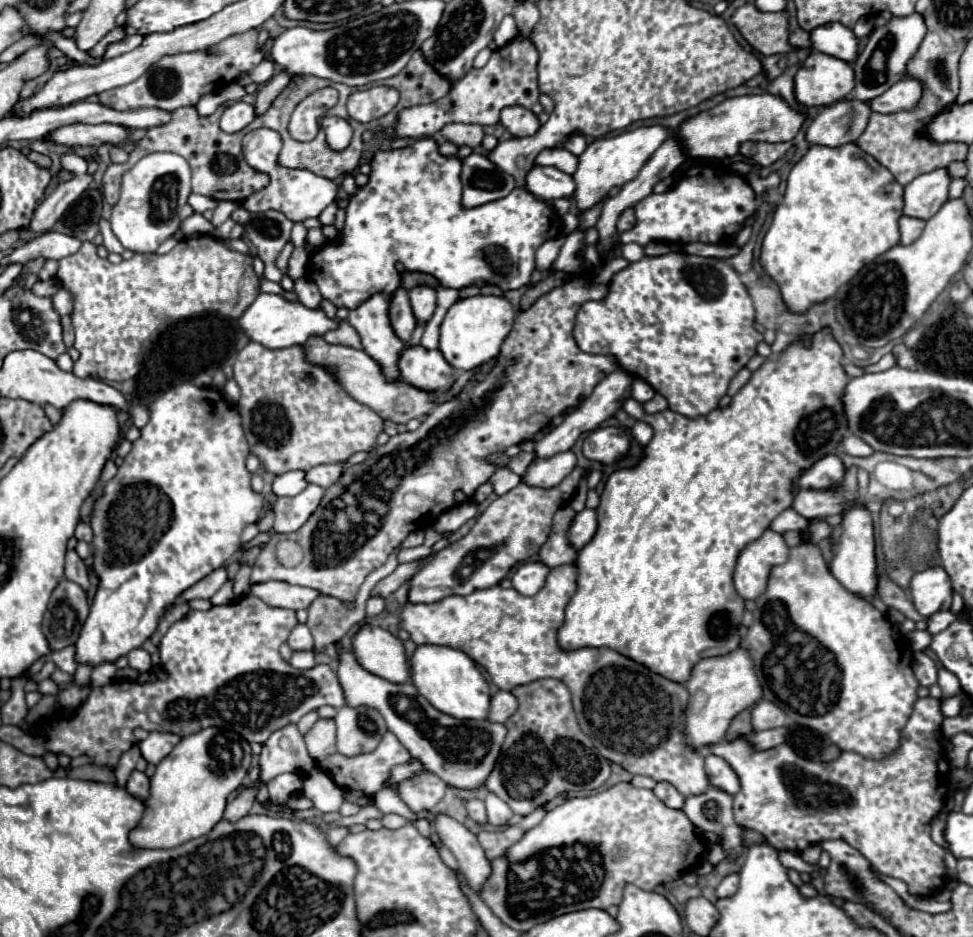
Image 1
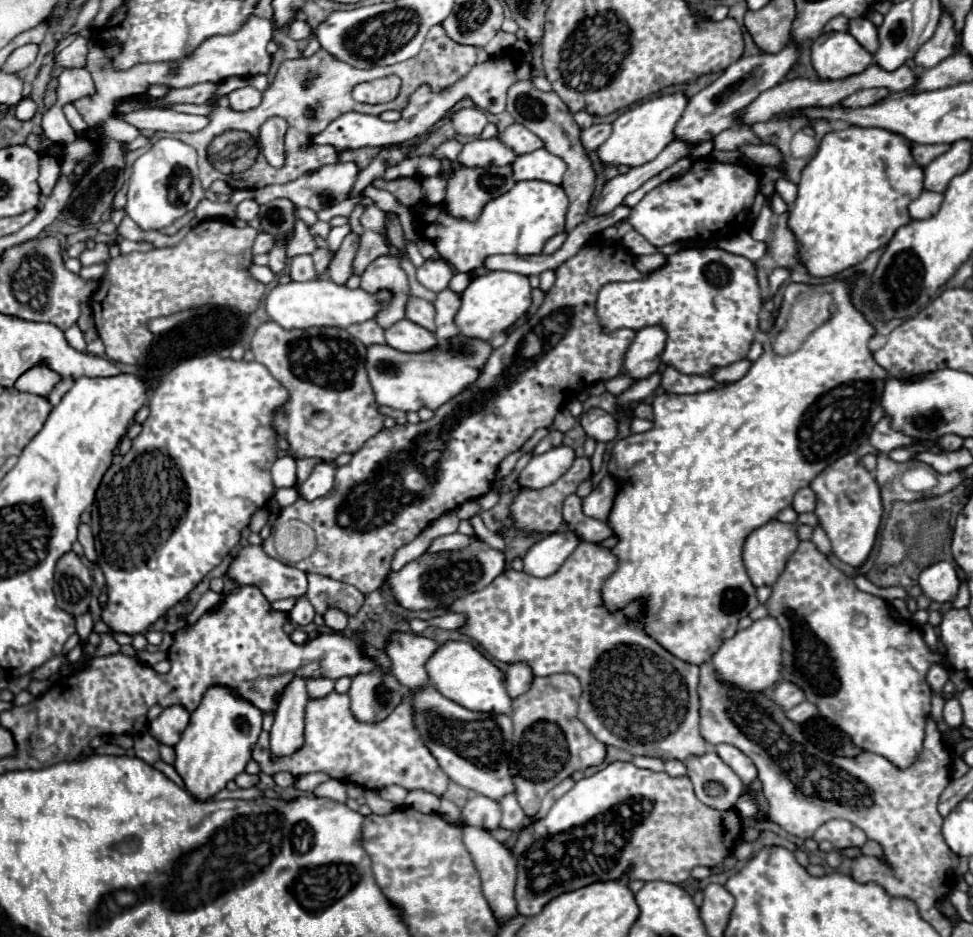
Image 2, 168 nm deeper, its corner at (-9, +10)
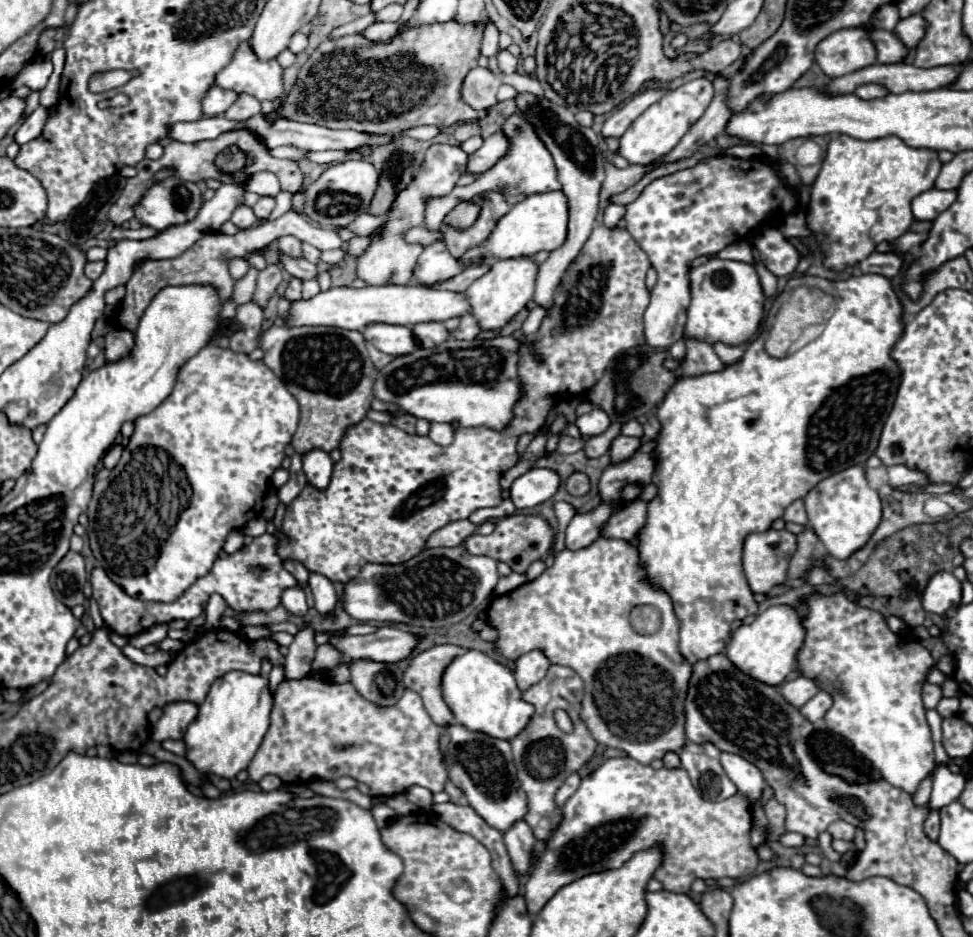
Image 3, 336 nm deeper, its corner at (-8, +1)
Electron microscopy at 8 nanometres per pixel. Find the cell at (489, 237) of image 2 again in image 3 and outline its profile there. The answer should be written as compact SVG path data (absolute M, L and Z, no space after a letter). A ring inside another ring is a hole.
M543 192L531 194L511 206L511 210L497 222L491 236L479 244L469 248L463 258L459 260L461 266L469 266L475 260L507 260L507 258L521 258L521 256L535 256L541 250L553 252L563 244L567 236L567 198L563 192Z

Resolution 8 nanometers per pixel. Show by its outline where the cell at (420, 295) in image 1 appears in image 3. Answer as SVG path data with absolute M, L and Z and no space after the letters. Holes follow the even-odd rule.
M437 240L425 246L423 254L417 260L413 276L421 286L431 288L437 282L457 276L459 272L461 272L459 262L447 252L447 246L443 244L443 240Z

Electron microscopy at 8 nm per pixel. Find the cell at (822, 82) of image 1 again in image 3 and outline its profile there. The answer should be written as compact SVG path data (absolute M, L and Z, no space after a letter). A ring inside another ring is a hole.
M845 28L829 34L817 44L815 62L829 78L851 74L859 68L875 64L875 48L867 40L867 30Z

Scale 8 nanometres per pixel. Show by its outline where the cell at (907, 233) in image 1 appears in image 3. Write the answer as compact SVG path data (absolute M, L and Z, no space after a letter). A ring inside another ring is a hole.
M927 190L923 194L919 194L917 198L913 198L911 202L911 210L913 210L913 218L917 222L925 222L925 220L935 220L935 216L939 216L941 212L945 212L953 202L955 202L957 192L943 192L943 190Z

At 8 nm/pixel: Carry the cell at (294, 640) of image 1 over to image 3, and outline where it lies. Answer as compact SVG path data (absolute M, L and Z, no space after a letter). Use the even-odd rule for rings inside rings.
M287 588L287 592L283 592L283 596L281 596L281 604L293 616L305 616L309 610L303 588Z

